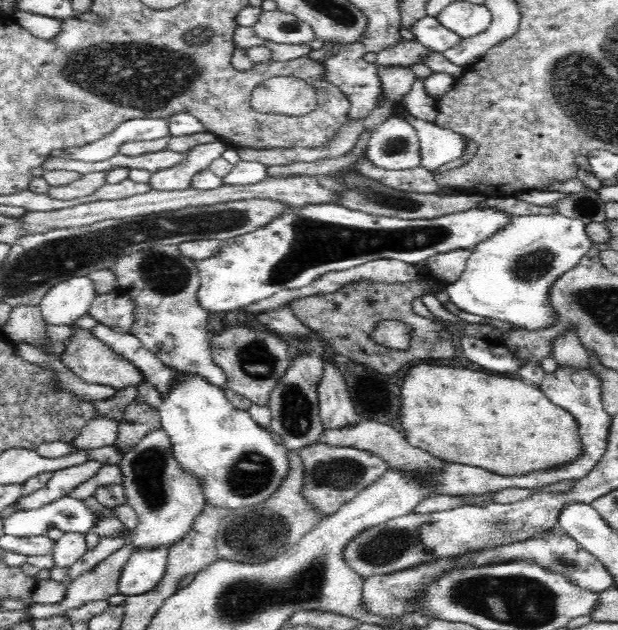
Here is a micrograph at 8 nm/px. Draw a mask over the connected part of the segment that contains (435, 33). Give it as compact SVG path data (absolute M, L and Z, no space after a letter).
M435 16L421 18L409 30L415 35L415 40L435 52L444 53L445 50L461 44L461 37L445 28Z

